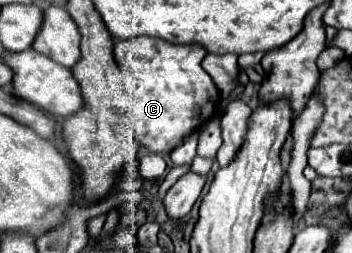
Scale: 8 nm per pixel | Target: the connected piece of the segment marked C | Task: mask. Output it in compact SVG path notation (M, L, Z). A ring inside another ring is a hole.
M138 36L130 40L114 42L114 59L119 66L128 68L131 79L122 78L122 86L129 97L132 79L136 88L132 92L132 124L136 140L156 154L170 154L178 148L184 138L188 138L198 126L200 118L208 120L218 106L218 88L200 66L202 58L208 54L198 44L172 44L162 42L162 38Z

